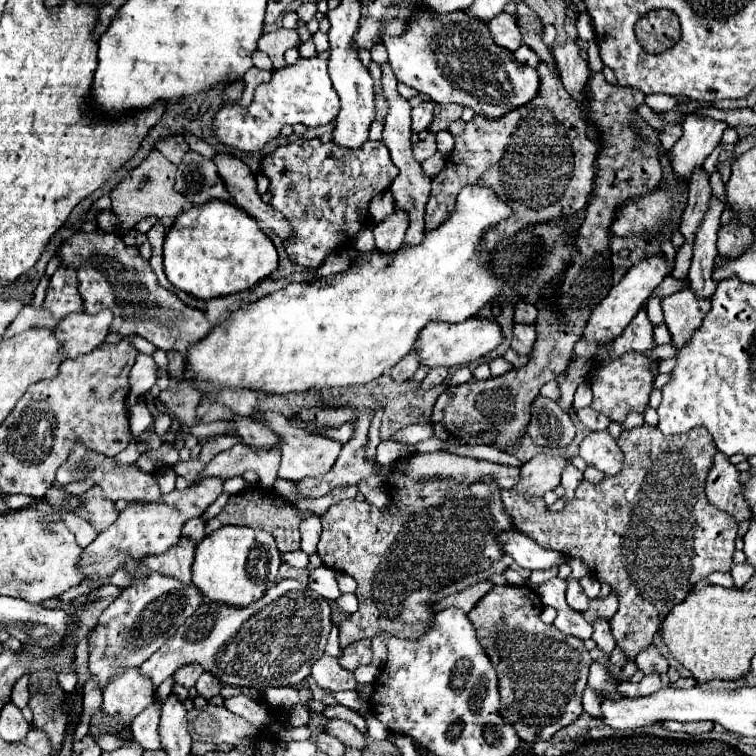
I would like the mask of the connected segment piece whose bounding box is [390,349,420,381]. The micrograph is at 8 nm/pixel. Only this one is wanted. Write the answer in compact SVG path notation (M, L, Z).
M414 349L414 351L410 351L404 359L400 359L400 361L392 367L390 377L396 379L396 381L406 381L406 379L410 379L410 377L416 373L418 363L420 363L420 361L416 359L416 349Z

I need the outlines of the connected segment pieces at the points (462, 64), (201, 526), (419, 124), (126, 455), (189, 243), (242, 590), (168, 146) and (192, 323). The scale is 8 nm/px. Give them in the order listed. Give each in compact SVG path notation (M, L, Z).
M416 11L416 15L408 19L404 35L384 35L382 43L396 79L440 105L460 103L494 119L528 103L538 93L540 81L536 69L516 63L512 51L496 47L488 23L468 19L466 11L454 11L440 19L428 15L428 11Z
M196 517L196 519L188 519L188 523L184 523L184 535L186 537L190 537L194 543L198 543L206 533L204 533L204 529L206 529L206 521L202 519L202 517Z
M422 101L416 109L412 109L412 131L414 131L414 133L424 131L424 129L432 123L434 107L436 107L436 103L432 103L432 101Z
M130 433L130 438L131 439L129 441L127 448L115 456L115 459L116 461L118 461L118 463L130 464L135 462L140 456L140 453L136 447L136 441L135 439L133 439L134 436L131 433Z
M220 199L206 203L204 207L190 207L184 215L176 217L164 239L164 273L170 283L198 299L222 297L230 293L240 293L252 289L258 279L268 277L278 267L278 253L268 235L264 235L246 211L234 203L220 203Z
M226 525L212 535L206 535L196 545L192 583L202 591L204 601L246 607L262 597L262 593L274 583L280 563L280 551L270 533L252 527Z
M166 135L156 141L156 147L176 165L182 161L182 155L188 151L188 145L182 135Z
M94 231L94 233L74 233L60 247L60 261L66 267L78 269L80 295L84 299L84 311L96 313L108 307L114 313L112 331L120 335L142 335L156 347L164 351L178 351L184 359L190 345L204 339L212 325L202 311L188 307L174 293L166 291L158 281L156 273L150 269L136 247L128 247L118 235Z

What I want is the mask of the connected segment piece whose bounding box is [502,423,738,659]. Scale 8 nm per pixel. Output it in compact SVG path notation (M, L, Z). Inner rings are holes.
M644 423L636 429L624 429L618 437L618 445L624 453L620 473L604 477L596 485L582 479L574 499L562 511L554 513L546 507L544 499L524 499L524 495L516 495L514 491L504 493L502 501L518 531L524 531L524 535L542 547L552 547L566 557L580 557L596 579L612 585L620 595L620 607L610 619L612 635L626 657L634 659L652 643L654 633L672 607L682 603L700 579L714 571L730 571L738 525L726 511L712 507L704 495L704 481L716 453L716 445L704 427L694 427L684 435L664 435L658 427Z

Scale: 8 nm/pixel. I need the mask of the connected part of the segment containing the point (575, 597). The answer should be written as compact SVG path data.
M568 577L566 579L566 583L568 583L568 589L566 589L566 601L568 601L568 605L572 607L572 609L576 609L576 611L586 611L588 609L588 597L586 597L586 593L584 593L584 589L580 587L580 583L578 583L578 579L572 579L572 577Z

